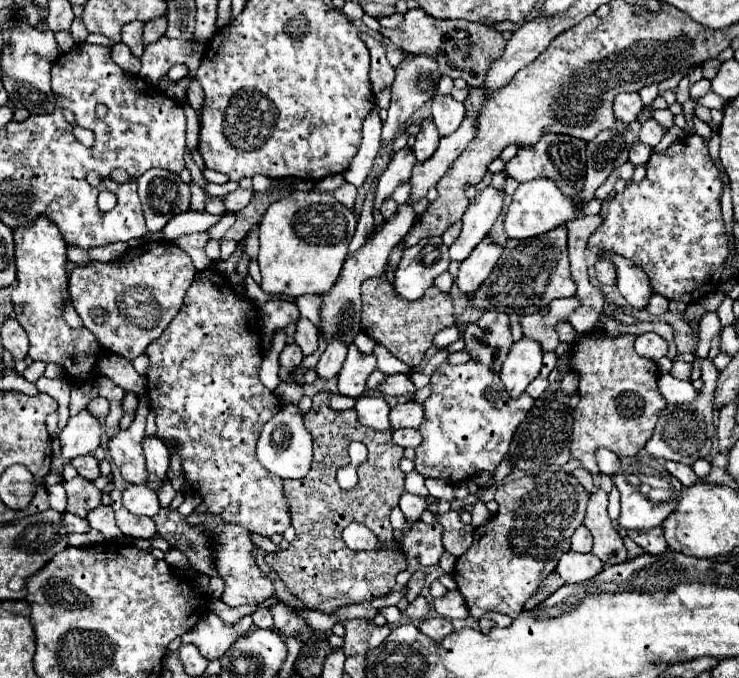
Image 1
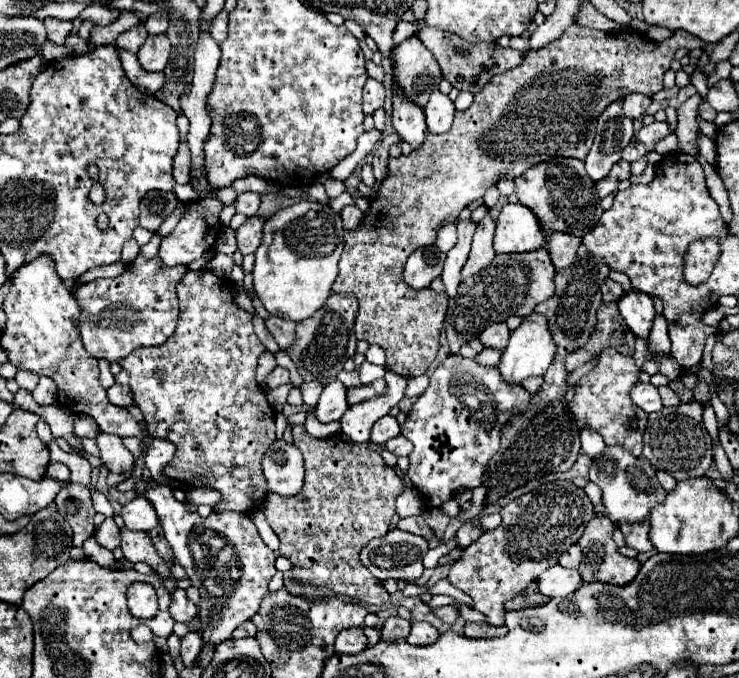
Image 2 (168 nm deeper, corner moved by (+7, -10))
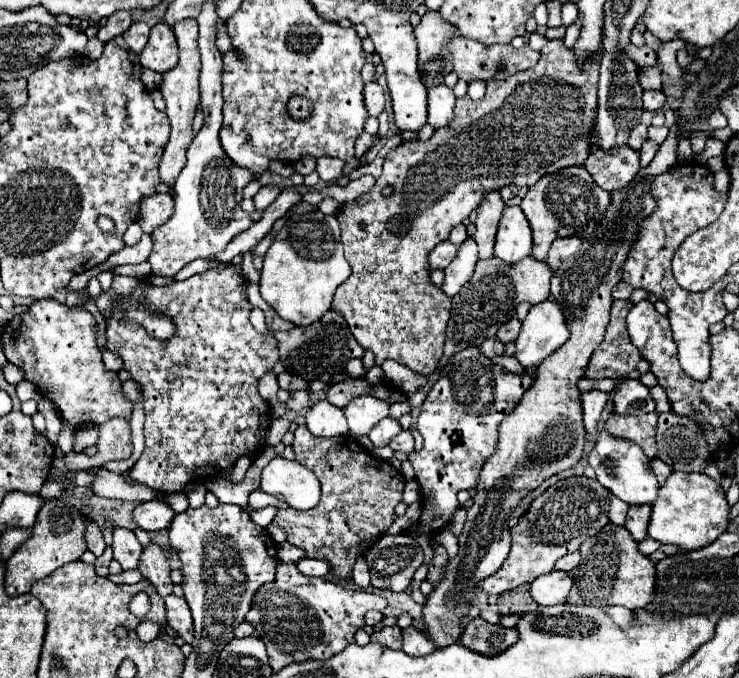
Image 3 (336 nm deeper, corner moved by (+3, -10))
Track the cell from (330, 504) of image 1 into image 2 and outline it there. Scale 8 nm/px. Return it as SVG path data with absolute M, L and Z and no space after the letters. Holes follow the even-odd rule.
M295 425L293 437L305 461L305 487L297 497L267 495L265 509L267 521L281 541L279 555L293 563L291 573L301 583L331 587L333 593L363 605L387 603L387 591L361 563L359 553L371 539L389 531L395 499L405 489L399 473L385 465L367 443L353 443L343 433L317 439L303 425Z

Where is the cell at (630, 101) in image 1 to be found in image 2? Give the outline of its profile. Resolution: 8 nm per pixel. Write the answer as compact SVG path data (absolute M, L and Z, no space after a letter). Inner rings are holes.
M633 93L633 95L625 97L625 101L623 101L623 113L629 115L631 119L639 119L639 117L645 115L645 111L647 111L649 105L651 105L651 97Z

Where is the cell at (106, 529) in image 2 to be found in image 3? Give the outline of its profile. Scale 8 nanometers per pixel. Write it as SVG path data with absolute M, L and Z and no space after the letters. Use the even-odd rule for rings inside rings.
M117 527L113 531L113 557L121 563L123 570L137 569L137 561L141 555L141 543L133 535L133 531Z

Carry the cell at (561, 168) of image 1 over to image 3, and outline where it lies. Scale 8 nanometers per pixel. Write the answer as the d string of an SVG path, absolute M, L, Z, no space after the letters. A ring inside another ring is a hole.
M573 165L541 177L533 187L529 187L527 195L521 201L521 209L533 229L535 259L545 261L549 245L557 237L573 237L573 235L581 239L585 239L585 235L589 237L605 217L609 205L611 193L597 187L597 183L593 183L593 177L585 167Z

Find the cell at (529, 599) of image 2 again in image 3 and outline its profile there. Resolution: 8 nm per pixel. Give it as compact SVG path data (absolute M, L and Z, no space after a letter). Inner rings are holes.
M521 585L515 591L507 591L499 597L499 611L505 615L523 613L523 611L539 611L541 607L531 599L529 585Z

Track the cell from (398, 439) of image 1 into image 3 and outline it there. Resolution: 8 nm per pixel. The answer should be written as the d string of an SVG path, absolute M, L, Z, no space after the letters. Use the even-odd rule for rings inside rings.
M401 431L399 435L395 435L389 443L389 447L393 451L403 451L403 453L411 453L413 451L413 435L409 431Z

